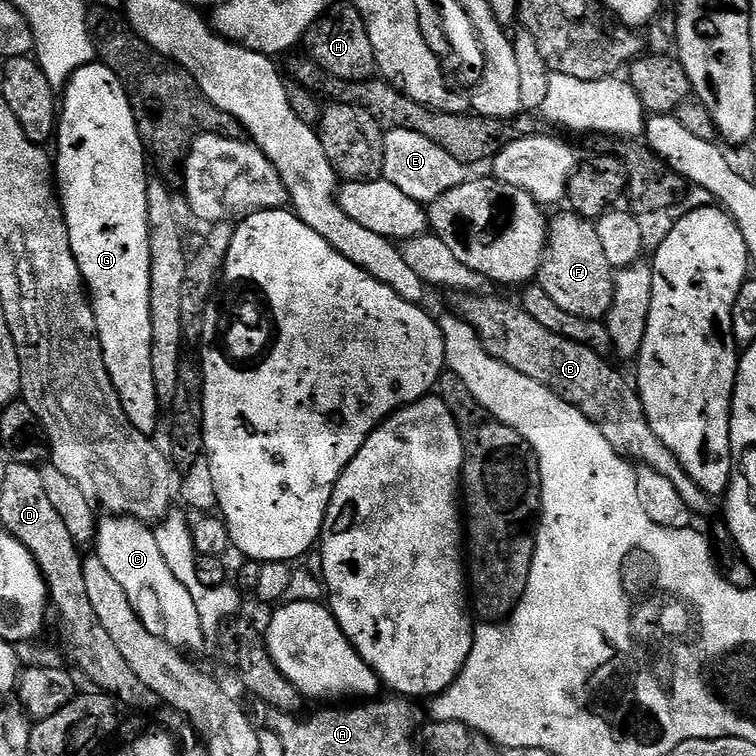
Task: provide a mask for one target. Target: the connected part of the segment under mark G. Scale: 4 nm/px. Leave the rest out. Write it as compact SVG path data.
M93 62L82 66L70 77L68 85L62 90L55 144L54 179L70 234L70 250L74 250L80 277L92 301L96 333L102 346L106 370L110 374L110 382L114 382L114 390L118 390L126 418L130 418L139 432L152 436L160 424L162 405L154 390L154 370L150 366L150 238L146 218L149 161L138 134L130 98L114 70L105 64Z

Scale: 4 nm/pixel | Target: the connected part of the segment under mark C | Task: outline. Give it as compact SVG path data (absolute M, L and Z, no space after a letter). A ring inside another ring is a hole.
M105 515L96 526L94 555L102 562L102 566L106 566L106 570L110 570L111 576L122 585L122 590L126 590L130 606L134 606L138 618L142 618L142 626L146 626L150 634L162 638L162 642L179 648L185 654L198 651L206 643L202 622L198 618L198 606L194 606L190 590L186 590L186 586L174 578L174 570L166 566L166 558L162 558L162 549L158 546L155 531L145 521L136 520L133 516Z

